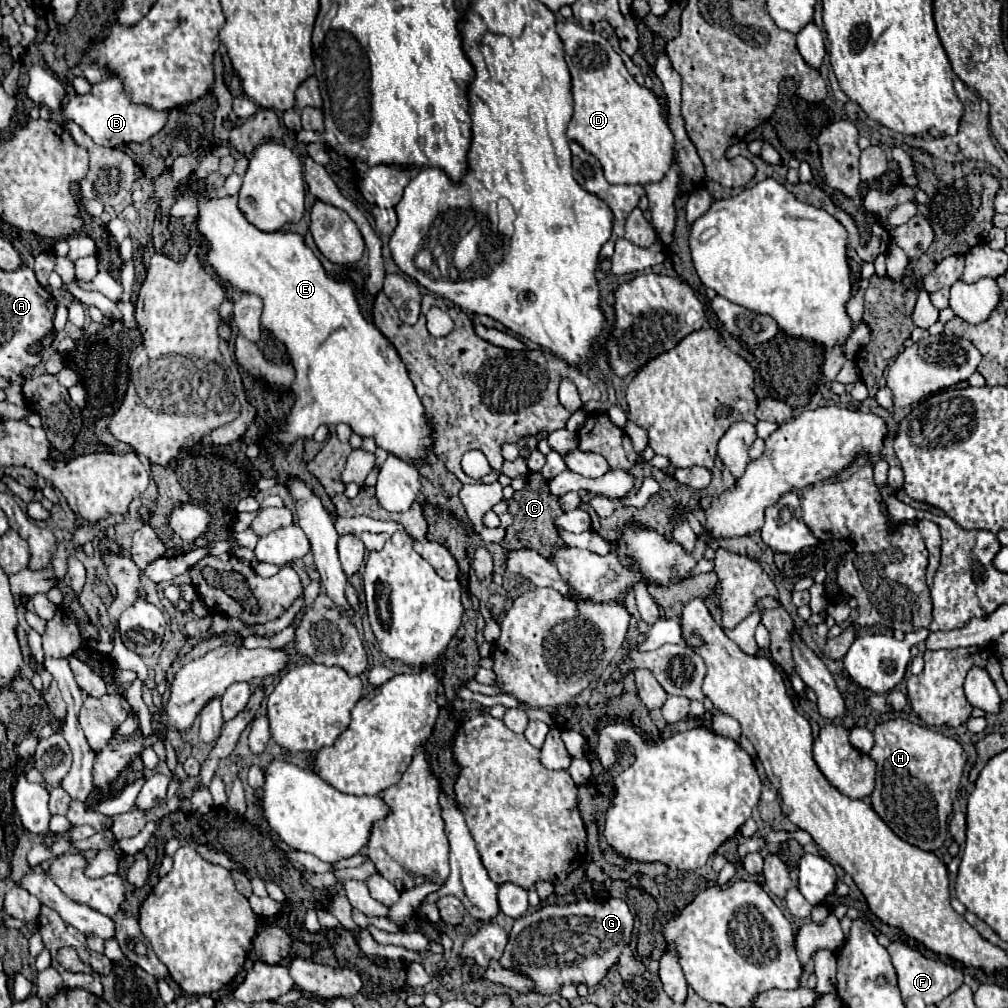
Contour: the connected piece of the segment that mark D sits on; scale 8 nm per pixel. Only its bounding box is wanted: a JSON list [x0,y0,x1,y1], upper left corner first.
[556,20,674,184]

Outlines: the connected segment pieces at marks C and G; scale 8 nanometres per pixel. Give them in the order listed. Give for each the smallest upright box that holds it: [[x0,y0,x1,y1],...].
[[500,472,566,560],[500,898,634,994]]

